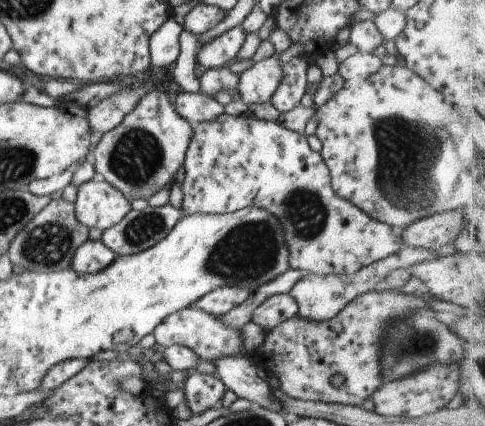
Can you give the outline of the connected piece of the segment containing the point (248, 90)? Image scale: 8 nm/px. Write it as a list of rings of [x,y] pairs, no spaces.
[[[274,55],[270,59],[254,63],[250,69],[240,74],[238,92],[247,106],[264,105],[272,101],[272,95],[276,93],[276,87],[284,75],[282,64]]]

